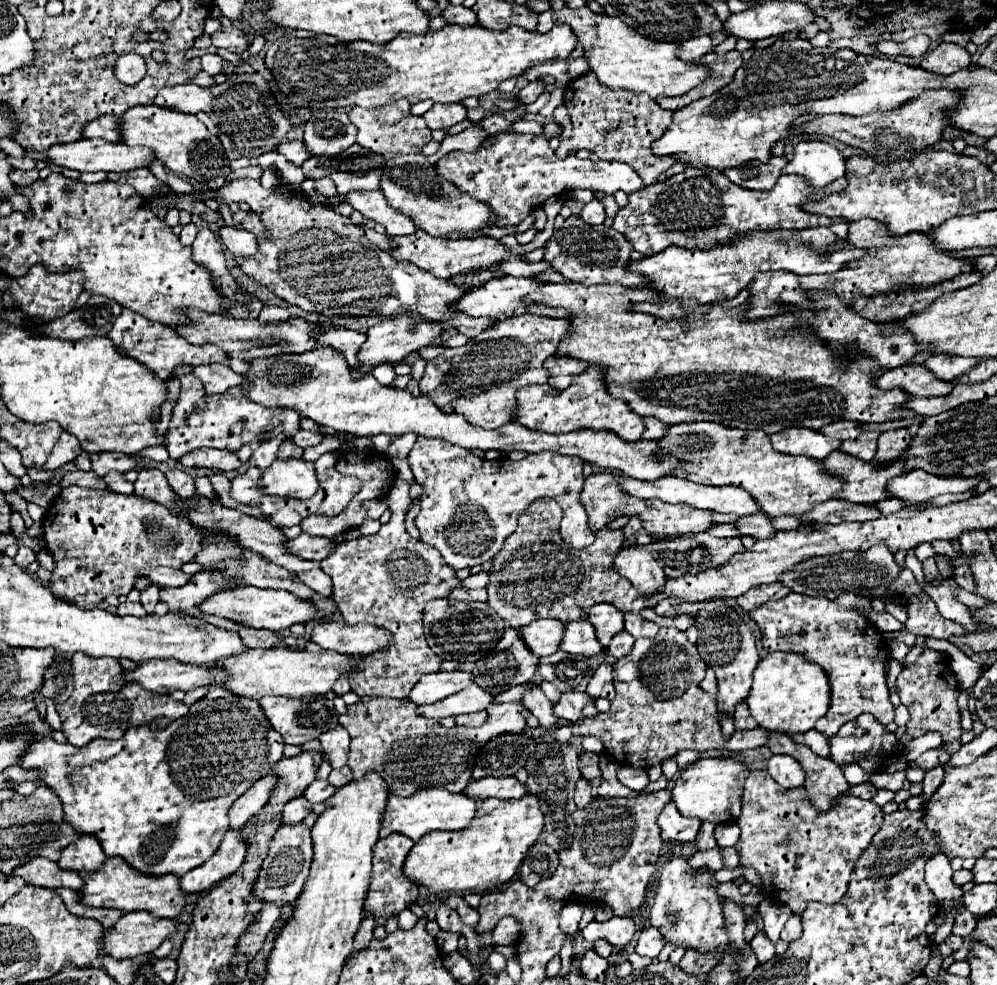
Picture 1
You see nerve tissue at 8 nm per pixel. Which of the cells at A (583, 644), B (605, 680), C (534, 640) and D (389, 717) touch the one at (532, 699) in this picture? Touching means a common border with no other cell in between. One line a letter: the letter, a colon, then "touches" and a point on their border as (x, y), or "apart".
A: apart
B: apart
C: apart
D: touches (524, 706)

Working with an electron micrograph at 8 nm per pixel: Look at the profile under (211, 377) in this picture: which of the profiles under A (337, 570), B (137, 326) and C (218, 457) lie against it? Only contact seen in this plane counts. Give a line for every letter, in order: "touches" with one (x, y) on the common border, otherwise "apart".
A: apart
B: touches (210, 363)
C: apart

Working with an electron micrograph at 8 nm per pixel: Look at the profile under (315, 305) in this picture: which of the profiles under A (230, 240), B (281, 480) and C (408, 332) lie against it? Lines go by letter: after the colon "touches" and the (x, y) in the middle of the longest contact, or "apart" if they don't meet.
A: touches (251, 254)
B: apart
C: touches (436, 321)

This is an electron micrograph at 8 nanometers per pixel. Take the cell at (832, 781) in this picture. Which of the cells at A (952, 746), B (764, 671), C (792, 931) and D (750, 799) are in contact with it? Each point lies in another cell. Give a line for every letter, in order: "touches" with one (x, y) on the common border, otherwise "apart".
A: apart
B: touches (781, 732)
C: apart
D: touches (815, 806)

